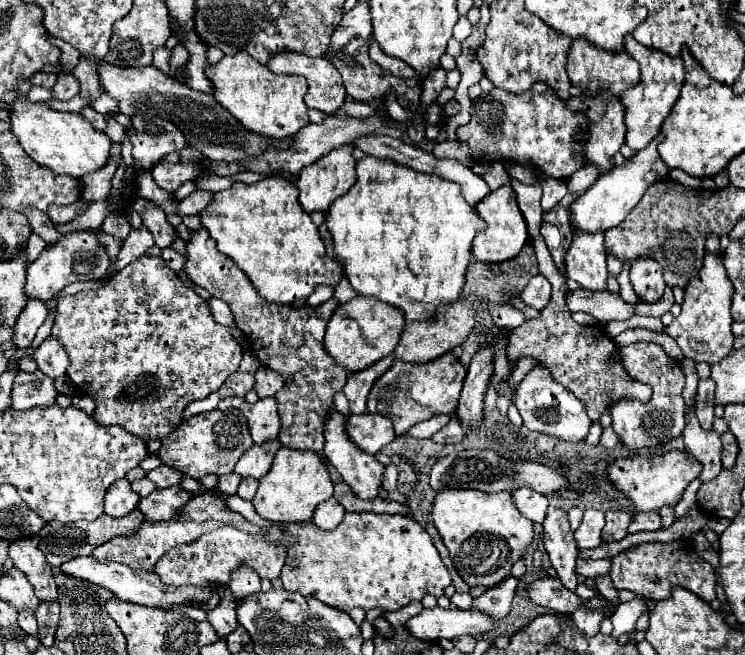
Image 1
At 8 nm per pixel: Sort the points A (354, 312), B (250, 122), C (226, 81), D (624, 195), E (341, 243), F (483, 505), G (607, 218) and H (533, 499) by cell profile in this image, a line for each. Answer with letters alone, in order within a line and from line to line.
A
B C
D G
E
F
H

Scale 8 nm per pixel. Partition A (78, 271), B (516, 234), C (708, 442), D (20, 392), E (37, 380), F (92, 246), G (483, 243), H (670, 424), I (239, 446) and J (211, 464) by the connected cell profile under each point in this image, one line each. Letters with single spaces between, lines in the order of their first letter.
A F
B G
C
D E
H
I J

